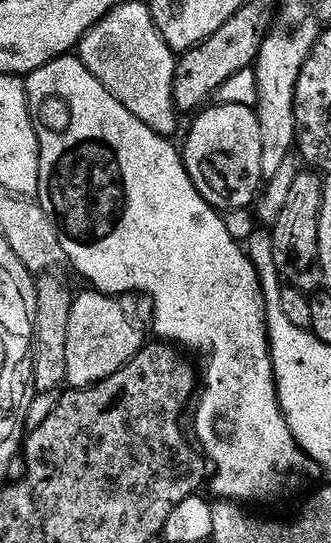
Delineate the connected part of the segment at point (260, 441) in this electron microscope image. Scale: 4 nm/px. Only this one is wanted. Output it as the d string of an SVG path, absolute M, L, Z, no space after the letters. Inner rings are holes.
M70 54L68 56L61 56L58 60L52 60L47 62L47 66L43 66L39 70L30 72L28 76L24 77L23 80L25 86L25 94L29 97L29 112L33 115L33 122L36 125L37 130L37 141L41 147L41 157L39 158L39 190L37 191L36 199L43 206L43 210L47 210L47 218L51 218L51 222L55 222L55 230L59 234L59 246L63 246L65 251L66 261L81 276L86 276L90 280L92 287L98 292L106 292L109 296L122 297L126 294L138 294L142 292L145 296L150 296L153 299L153 320L151 316L151 328L158 332L162 341L168 342L174 346L180 346L182 349L190 348L193 352L198 352L199 355L205 356L205 372L203 368L203 387L200 389L199 395L195 400L195 411L191 416L191 432L195 437L196 443L199 445L200 451L207 457L208 463L217 471L217 477L213 480L213 492L225 502L246 502L245 500L277 500L285 492L285 487L292 482L297 476L297 471L300 470L304 464L307 464L307 457L302 448L295 442L295 434L291 434L291 426L287 426L287 418L283 414L281 409L281 403L277 397L277 379L273 373L273 363L271 362L271 350L269 349L269 331L267 330L267 322L265 321L265 295L261 289L261 276L255 270L255 266L251 262L248 251L235 239L231 238L231 233L227 231L225 225L224 215L218 209L213 208L202 196L199 194L199 190L195 190L195 186L191 182L191 178L187 174L185 169L185 161L182 153L173 145L172 139L161 136L155 130L151 130L151 126L147 126L143 122L139 122L139 118L135 118L135 114L131 114L131 110L127 110L127 106L123 106L123 102L116 100L112 94L108 92L103 86L103 82L99 82L99 78L95 78L95 74L91 74L91 70L87 70L87 66L83 66L83 62L76 55Z

